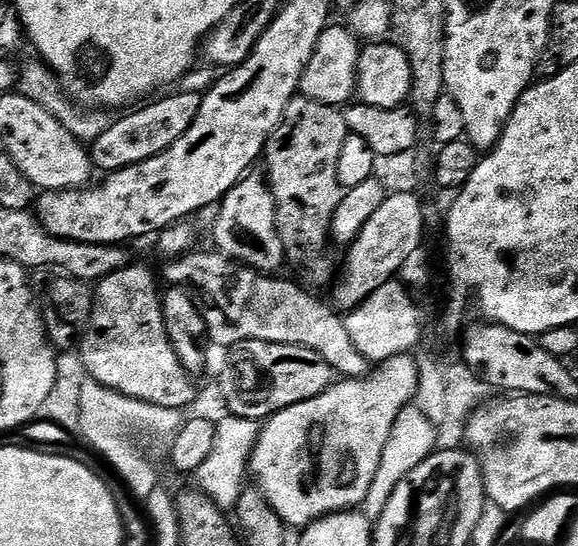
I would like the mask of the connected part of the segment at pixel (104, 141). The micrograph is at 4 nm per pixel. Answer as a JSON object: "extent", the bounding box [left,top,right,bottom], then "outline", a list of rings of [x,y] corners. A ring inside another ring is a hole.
{"extent":[90,90,204,174],"outline":[[[178,90],[172,92],[172,96],[160,95],[155,98],[160,100],[139,106],[144,108],[136,107],[134,110],[124,111],[120,120],[112,119],[104,132],[90,141],[91,161],[100,173],[110,174],[129,166],[137,166],[137,162],[149,162],[149,158],[157,158],[157,154],[169,150],[169,146],[173,146],[173,142],[177,142],[177,138],[181,138],[181,134],[185,134],[185,130],[189,130],[193,122],[197,122],[204,93]]]}

